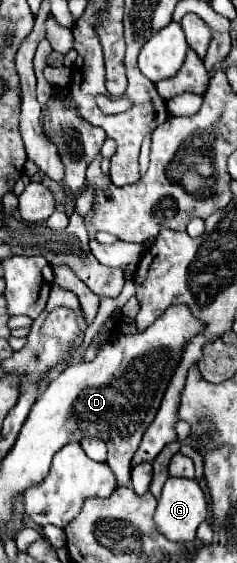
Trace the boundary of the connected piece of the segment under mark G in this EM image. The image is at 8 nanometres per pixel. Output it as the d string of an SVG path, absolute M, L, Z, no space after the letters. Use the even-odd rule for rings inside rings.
M180 452L174 454L170 460L168 472L170 472L170 478L166 480L162 496L158 498L154 522L168 540L192 542L196 538L196 530L198 530L200 522L204 522L208 516L208 504L206 504L204 490L196 480L190 480L190 478L194 478L194 464L188 456L180 454ZM172 476L182 476L182 478L172 478Z

